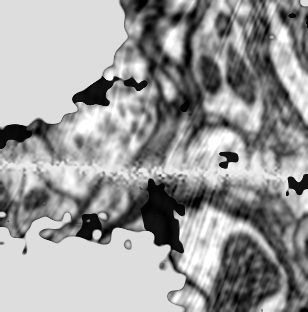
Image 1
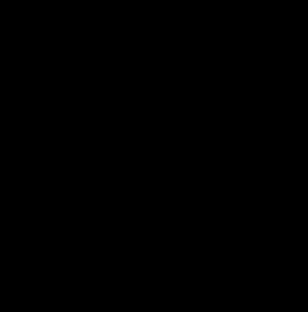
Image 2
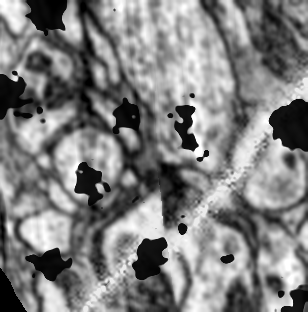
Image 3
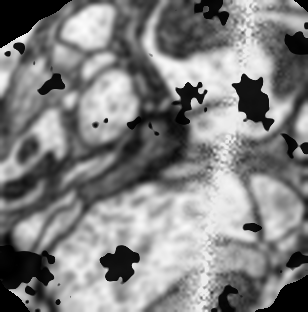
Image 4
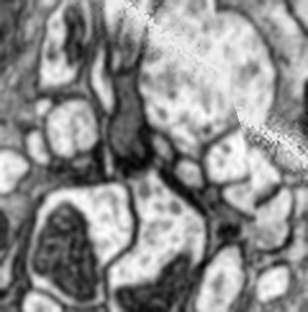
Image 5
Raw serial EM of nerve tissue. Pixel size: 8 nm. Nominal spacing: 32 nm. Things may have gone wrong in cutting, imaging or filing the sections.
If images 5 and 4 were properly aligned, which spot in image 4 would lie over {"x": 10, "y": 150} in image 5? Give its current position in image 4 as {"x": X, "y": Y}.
{"x": 82, "y": 47}

